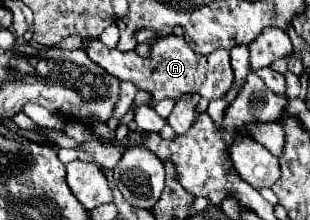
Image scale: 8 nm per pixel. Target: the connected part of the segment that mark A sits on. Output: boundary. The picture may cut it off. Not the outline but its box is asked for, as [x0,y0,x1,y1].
[86,35,234,107]

